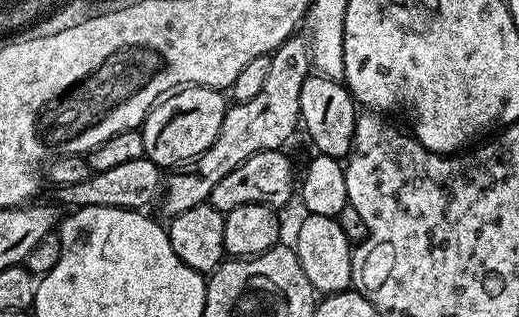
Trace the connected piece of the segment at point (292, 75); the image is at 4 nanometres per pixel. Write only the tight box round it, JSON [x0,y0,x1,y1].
[161,35,312,214]

